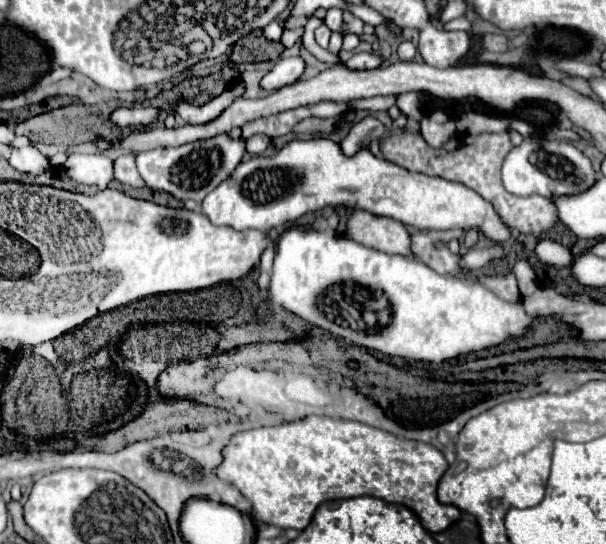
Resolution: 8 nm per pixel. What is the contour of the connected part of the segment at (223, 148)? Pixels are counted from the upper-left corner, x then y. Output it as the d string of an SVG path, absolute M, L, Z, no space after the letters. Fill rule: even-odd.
M223 133L213 139L185 143L179 147L141 151L135 157L135 161L137 161L139 173L149 189L167 191L181 201L193 199L193 201L201 203L209 191L213 191L221 181L225 181L233 173L233 169L241 163L243 155L245 155L245 143L233 141L233 139L229 139L229 135Z

